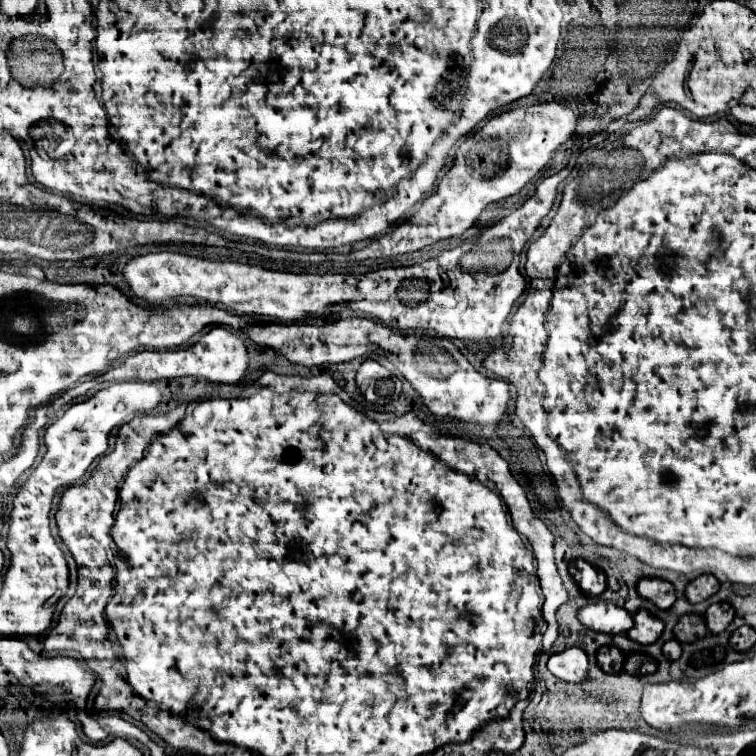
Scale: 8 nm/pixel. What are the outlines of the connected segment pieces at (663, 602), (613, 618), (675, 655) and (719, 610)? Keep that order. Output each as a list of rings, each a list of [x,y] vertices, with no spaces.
[[[653,577],[641,579],[641,583],[637,583],[637,593],[653,601],[661,609],[669,609],[675,603],[675,589],[669,581],[663,579],[653,579]]]
[[[591,599],[583,605],[577,611],[577,619],[589,629],[601,633],[623,633],[633,627],[633,617],[627,609],[603,599]]]
[[[671,639],[663,645],[663,655],[667,659],[679,659],[681,657],[681,643],[677,639]]]
[[[715,603],[705,611],[705,621],[711,633],[721,633],[727,629],[727,625],[733,621],[735,609],[729,603]]]

